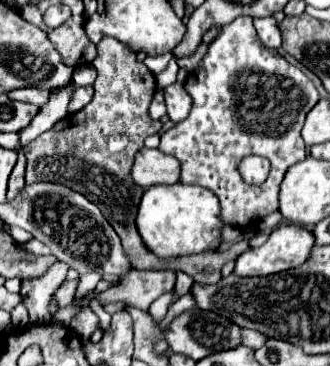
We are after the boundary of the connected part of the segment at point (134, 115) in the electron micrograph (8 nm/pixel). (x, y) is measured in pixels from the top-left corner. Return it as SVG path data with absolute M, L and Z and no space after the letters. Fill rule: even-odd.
M103 38L97 44L99 58L93 62L97 70L95 80L95 96L83 108L81 112L57 122L51 130L29 142L29 146L23 148L27 156L27 184L35 182L59 182L79 194L85 194L107 218L107 222L113 226L113 230L119 234L123 242L123 250L131 262L133 268L153 268L153 270L181 270L187 272L195 282L199 284L213 284L221 280L221 268L225 262L235 260L243 250L249 248L249 244L237 242L231 248L219 250L219 252L203 252L203 254L191 254L191 256L179 256L171 260L157 258L143 246L143 240L139 238L139 232L135 230L135 214L137 206L145 194L141 186L137 186L131 178L131 162L133 156L143 148L143 140L151 134L157 134L161 130L161 122L149 118L149 104L153 100L157 80L149 72L143 62L137 62L133 50L127 50L123 42L115 38ZM113 134L127 134L127 150L113 154L109 150L109 138Z

